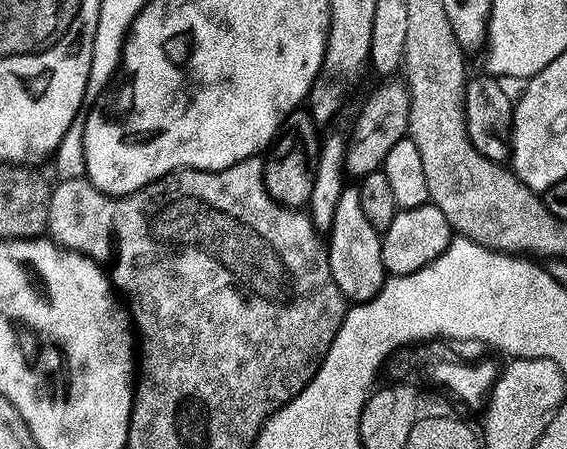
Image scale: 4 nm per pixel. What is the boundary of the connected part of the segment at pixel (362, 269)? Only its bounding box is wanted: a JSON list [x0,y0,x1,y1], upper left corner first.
[327,186,387,303]

